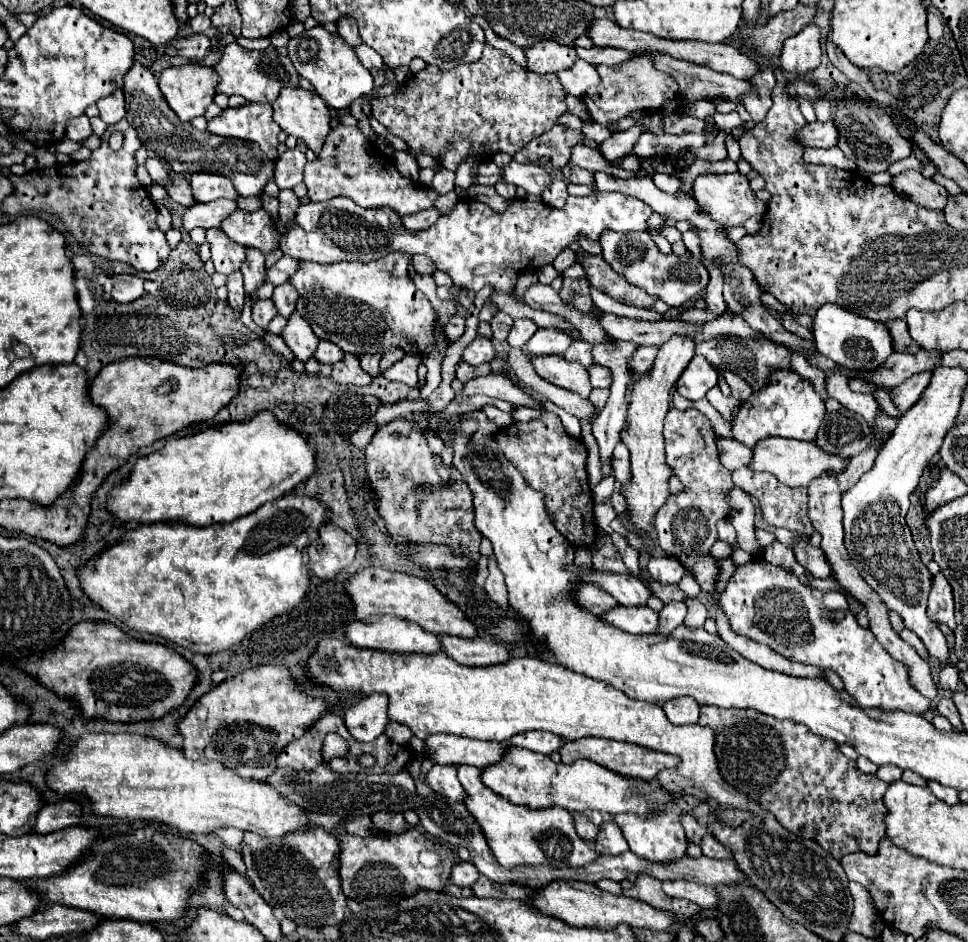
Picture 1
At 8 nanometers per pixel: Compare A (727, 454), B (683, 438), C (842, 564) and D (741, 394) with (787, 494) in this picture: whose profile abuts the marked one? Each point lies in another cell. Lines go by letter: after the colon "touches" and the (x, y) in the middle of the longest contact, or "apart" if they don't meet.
A: touches (739, 468)
B: touches (731, 478)
C: touches (807, 509)
D: apart

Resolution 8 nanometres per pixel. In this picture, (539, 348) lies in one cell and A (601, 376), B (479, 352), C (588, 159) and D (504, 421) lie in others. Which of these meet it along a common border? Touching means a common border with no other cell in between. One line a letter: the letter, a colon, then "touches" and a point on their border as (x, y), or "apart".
A: apart
B: apart
C: apart
D: apart

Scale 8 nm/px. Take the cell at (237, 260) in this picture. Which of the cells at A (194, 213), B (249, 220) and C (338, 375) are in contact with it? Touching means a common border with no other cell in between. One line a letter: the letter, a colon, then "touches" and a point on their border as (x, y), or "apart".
A: touches (212, 227)
B: touches (232, 239)
C: apart

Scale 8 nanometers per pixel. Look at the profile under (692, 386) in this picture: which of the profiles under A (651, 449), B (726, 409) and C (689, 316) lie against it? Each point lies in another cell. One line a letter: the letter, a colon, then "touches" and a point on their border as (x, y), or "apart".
A: touches (681, 372)
B: touches (710, 389)
C: apart

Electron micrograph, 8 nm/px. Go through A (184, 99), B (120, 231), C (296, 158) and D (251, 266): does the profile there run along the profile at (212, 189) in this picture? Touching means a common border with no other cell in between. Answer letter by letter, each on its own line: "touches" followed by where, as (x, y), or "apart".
A: apart
B: apart
C: apart
D: apart

